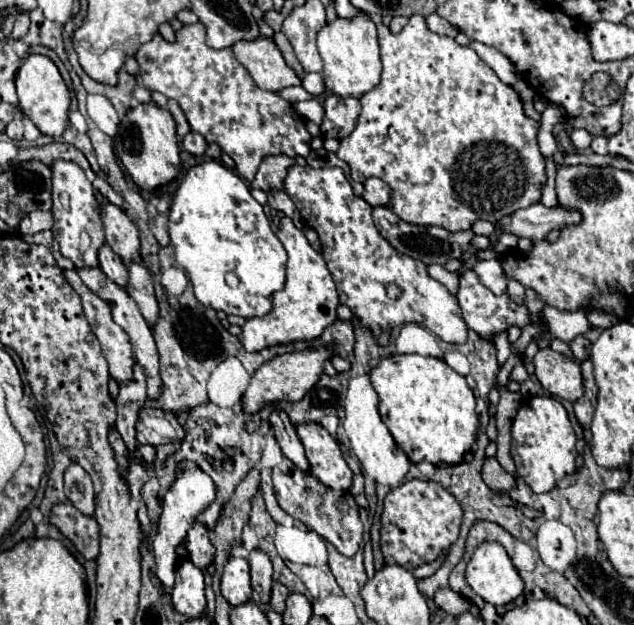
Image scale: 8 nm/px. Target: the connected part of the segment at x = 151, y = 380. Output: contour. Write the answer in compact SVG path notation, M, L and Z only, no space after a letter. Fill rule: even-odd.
M77 269L77 273L81 275L83 283L85 283L95 295L99 295L103 301L109 303L111 313L113 313L113 321L129 335L131 345L133 345L133 351L135 351L137 365L143 367L143 373L145 373L145 377L147 377L147 399L159 399L161 393L163 393L163 383L161 383L161 377L159 377L159 355L157 355L157 349L155 349L155 341L153 341L151 327L147 325L147 321L145 321L143 315L139 313L139 307L137 307L135 301L127 295L127 291L119 289L113 281L109 281L107 275L105 275L101 269Z

